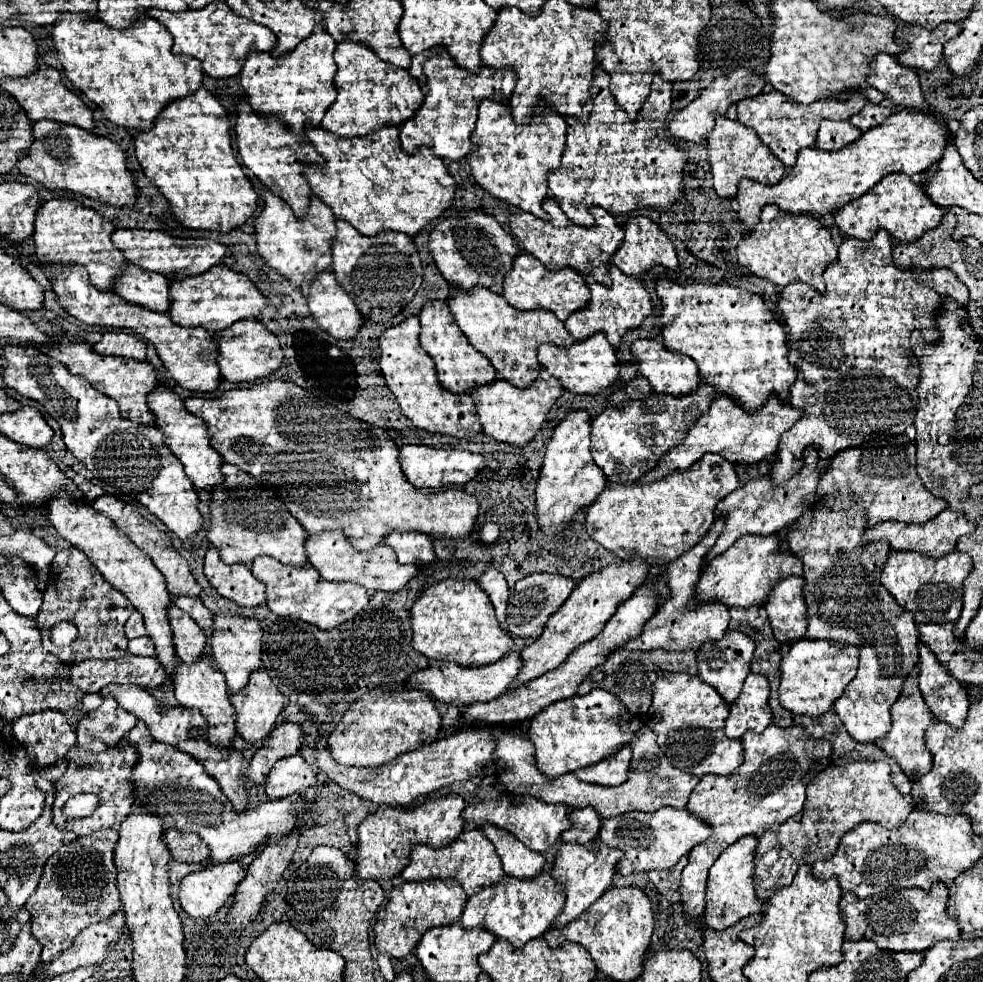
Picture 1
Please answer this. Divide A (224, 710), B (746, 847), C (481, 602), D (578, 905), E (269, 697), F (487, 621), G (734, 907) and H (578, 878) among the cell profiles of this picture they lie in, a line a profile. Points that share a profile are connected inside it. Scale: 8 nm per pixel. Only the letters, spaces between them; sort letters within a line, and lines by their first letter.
A
B G
C F
D H
E

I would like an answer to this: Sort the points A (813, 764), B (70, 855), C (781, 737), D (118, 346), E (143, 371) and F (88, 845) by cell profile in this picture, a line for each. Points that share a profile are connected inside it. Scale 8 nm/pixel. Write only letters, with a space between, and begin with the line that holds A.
A C
B F
D
E

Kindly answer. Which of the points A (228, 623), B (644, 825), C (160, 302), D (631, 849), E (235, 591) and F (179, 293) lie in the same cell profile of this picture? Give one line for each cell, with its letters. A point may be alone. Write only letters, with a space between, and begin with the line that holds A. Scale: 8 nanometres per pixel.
A
B D
C
E
F

